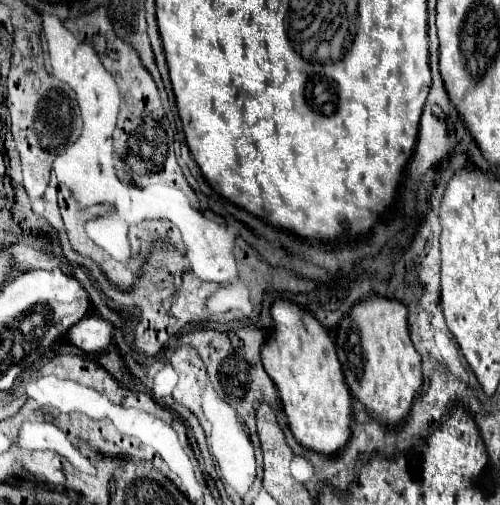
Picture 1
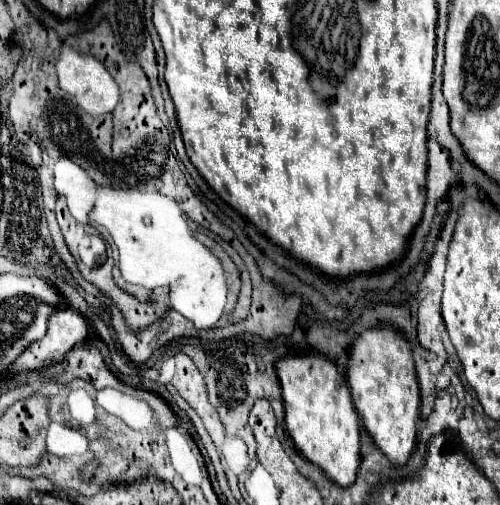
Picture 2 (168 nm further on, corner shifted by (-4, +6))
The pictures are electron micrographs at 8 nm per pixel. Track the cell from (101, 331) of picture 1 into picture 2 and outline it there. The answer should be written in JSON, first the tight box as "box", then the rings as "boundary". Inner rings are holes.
{"box":[2,309,90,377],"boundary":[[[60,309],[48,317],[48,331],[36,343],[30,343],[22,355],[16,357],[16,363],[4,371],[2,377],[38,371],[42,367],[50,367],[60,363],[66,353],[80,341],[86,339],[90,331],[90,321],[78,315],[72,309]]]}

